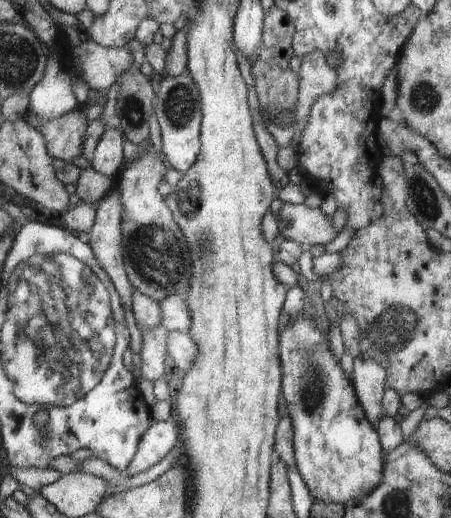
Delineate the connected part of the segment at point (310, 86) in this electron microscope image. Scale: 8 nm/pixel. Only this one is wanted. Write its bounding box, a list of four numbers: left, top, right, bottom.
[291,49,338,147]

